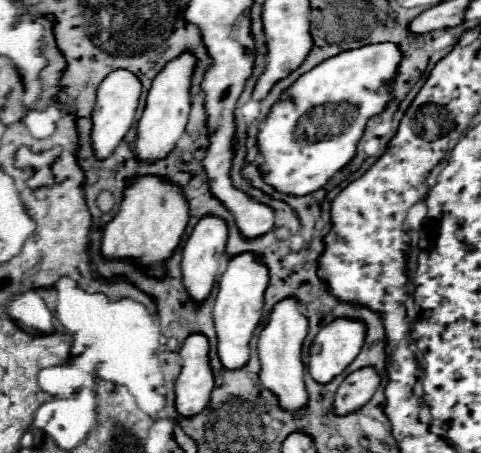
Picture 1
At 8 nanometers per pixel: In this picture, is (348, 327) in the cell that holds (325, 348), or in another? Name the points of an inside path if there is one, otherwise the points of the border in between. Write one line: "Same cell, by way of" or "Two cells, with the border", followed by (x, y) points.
Same cell, by way of (334, 335)

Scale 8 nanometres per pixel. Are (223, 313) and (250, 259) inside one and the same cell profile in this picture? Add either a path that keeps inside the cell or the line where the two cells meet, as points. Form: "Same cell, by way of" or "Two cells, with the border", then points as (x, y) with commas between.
Same cell, by way of (231, 286)

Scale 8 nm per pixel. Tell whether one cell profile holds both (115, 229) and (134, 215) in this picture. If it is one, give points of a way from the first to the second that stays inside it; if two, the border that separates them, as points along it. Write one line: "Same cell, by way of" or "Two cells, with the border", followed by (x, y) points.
Same cell, by way of (122, 220)

